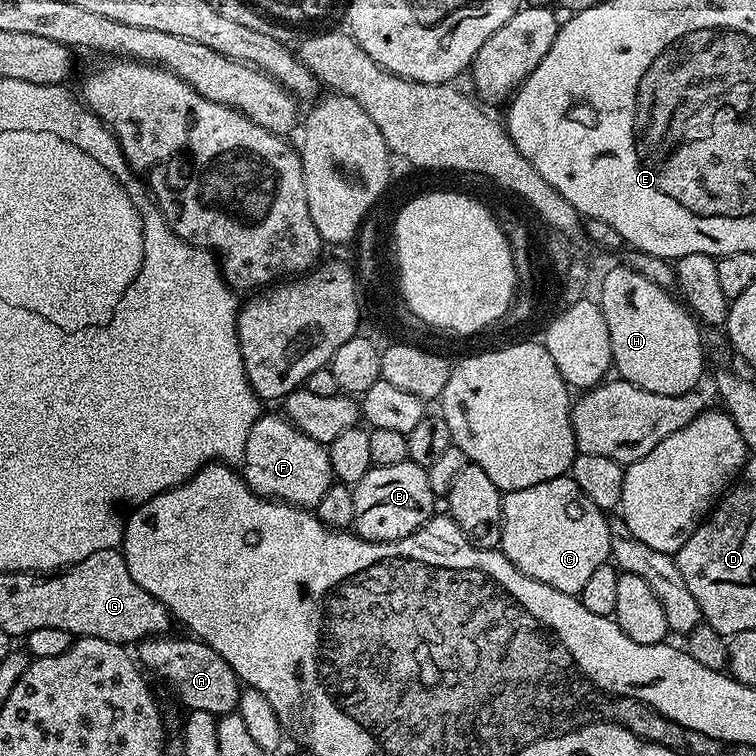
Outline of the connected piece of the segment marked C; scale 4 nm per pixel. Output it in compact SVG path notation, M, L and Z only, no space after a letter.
M571 475L550 476L546 482L526 486L526 490L505 492L503 498L499 551L522 574L576 596L594 570L609 563L609 517L578 490Z

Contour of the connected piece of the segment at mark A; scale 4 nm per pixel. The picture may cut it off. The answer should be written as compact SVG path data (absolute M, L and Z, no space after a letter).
M172 634L163 636L149 636L138 644L138 660L149 673L157 672L168 679L172 692L185 704L188 710L206 710L206 714L217 718L225 716L228 712L235 712L240 706L240 693L242 685L230 662L222 658L210 646L201 640L187 638L188 640L175 640Z

